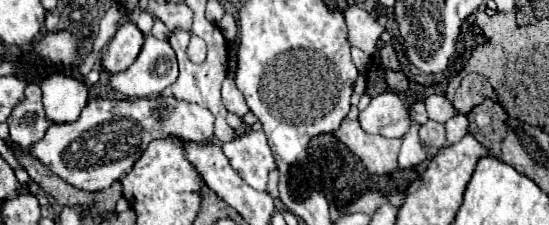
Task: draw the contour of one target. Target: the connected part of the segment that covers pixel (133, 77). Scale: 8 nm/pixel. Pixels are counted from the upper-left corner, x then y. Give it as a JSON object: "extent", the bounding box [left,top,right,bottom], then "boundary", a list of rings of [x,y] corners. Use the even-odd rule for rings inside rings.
{"extent":[110,34,178,98],"boundary":[[[148,34],[136,62],[128,70],[124,70],[120,74],[112,74],[110,76],[110,86],[114,90],[122,92],[126,98],[150,98],[150,96],[158,96],[162,90],[172,86],[176,82],[176,76],[178,76],[176,54],[174,54],[170,42],[168,40],[158,40],[158,38]]]}

